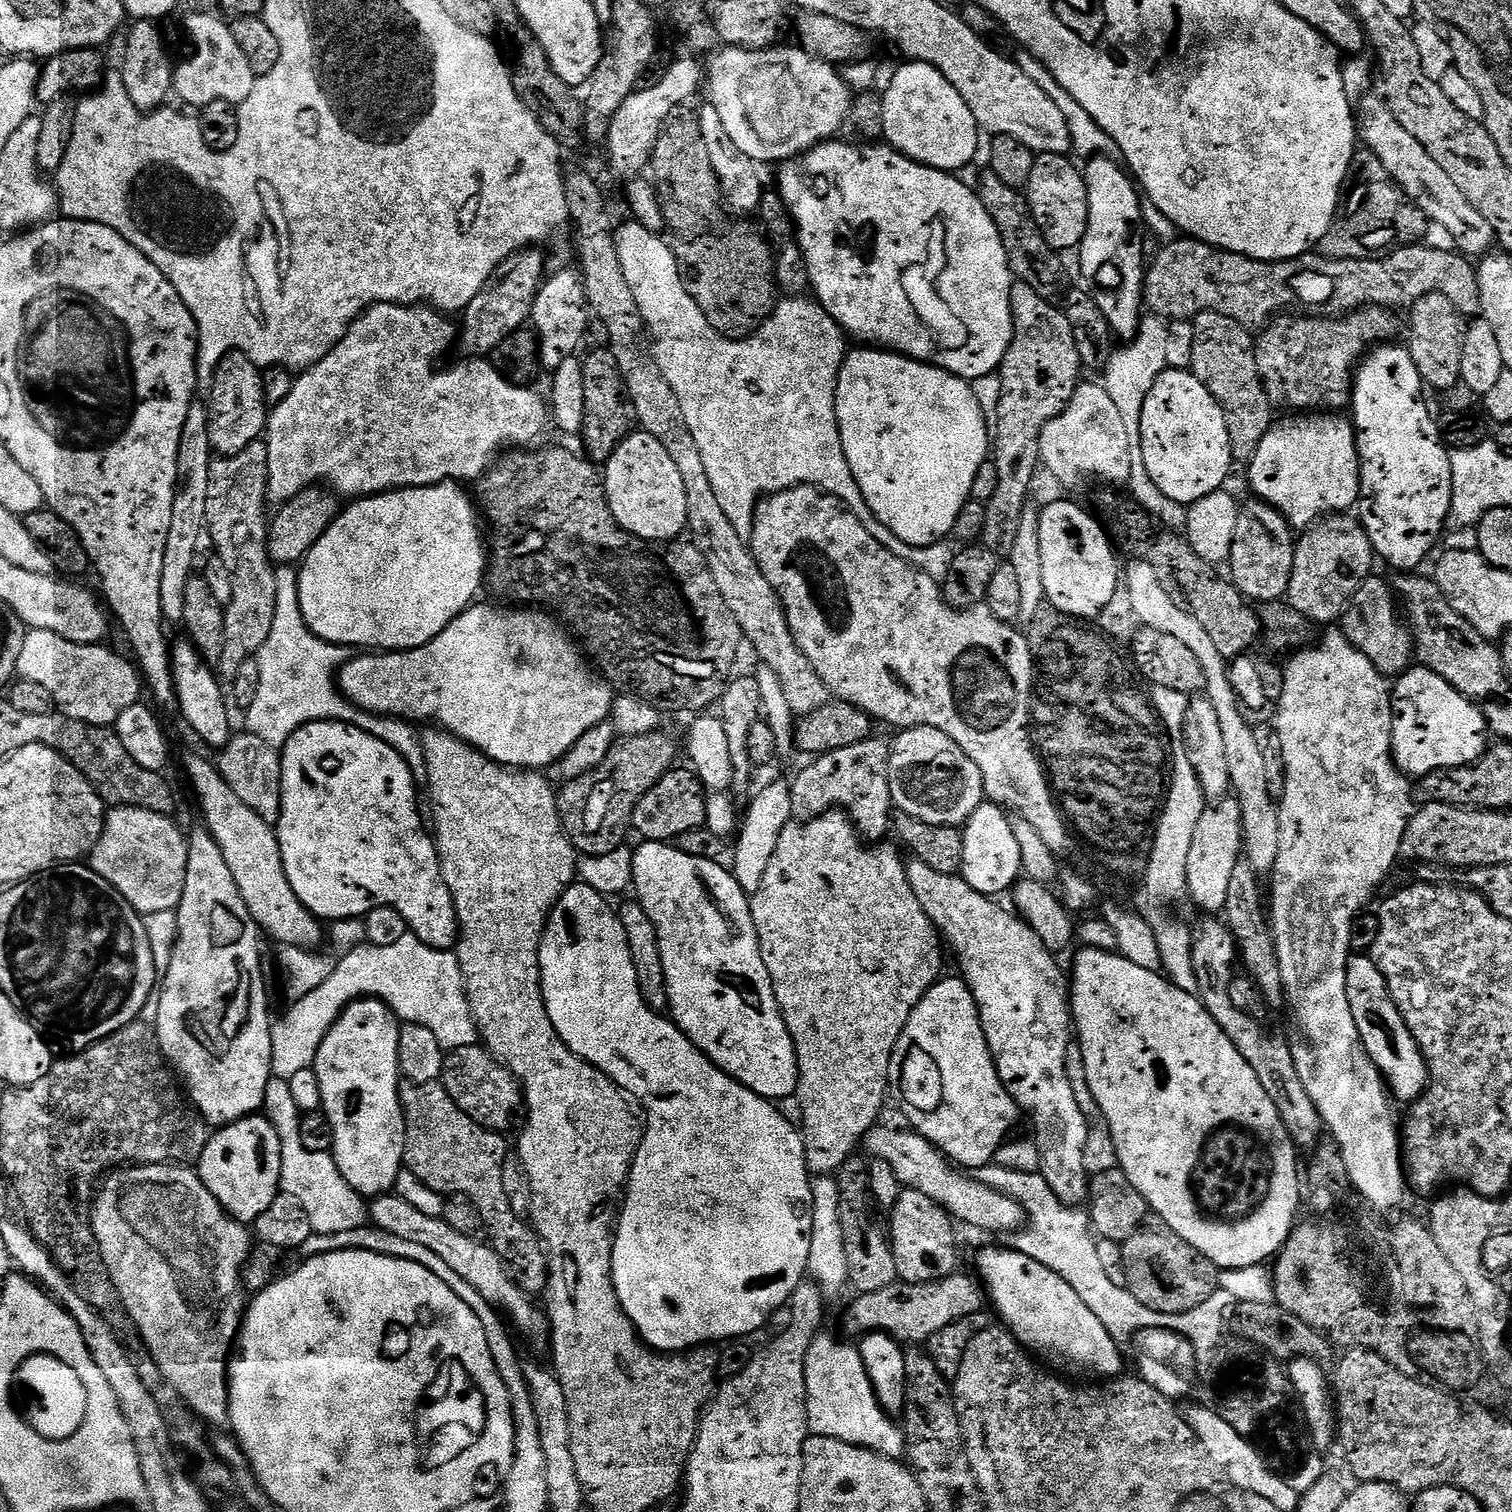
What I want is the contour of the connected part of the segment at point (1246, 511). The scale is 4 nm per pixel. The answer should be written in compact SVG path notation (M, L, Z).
M1259 498L1241 507L1238 514L1238 526L1234 526L1234 546L1230 550L1226 561L1227 567L1232 567L1230 579L1245 601L1255 602L1257 605L1269 604L1275 600L1284 600L1290 586L1290 574L1294 570L1294 554L1296 553L1297 537L1288 520L1277 508L1272 508Z

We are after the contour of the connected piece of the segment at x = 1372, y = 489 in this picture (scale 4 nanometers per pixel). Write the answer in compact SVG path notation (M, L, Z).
M1377 346L1364 357L1352 382L1350 420L1355 425L1360 455L1358 519L1372 543L1373 553L1392 568L1416 570L1441 543L1452 505L1450 452L1440 436L1437 417L1424 401L1426 385L1407 347Z

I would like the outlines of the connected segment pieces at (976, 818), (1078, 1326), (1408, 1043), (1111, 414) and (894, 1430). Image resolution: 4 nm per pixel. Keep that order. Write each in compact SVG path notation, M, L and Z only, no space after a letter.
M985 802L974 810L974 814L969 818L967 824L963 825L964 849L962 850L962 866L959 875L964 877L978 894L983 896L999 897L999 892L1004 892L1013 887L1022 876L1022 850L1018 850L1018 838L1014 838L1014 830L1009 813L1001 808L999 804Z
M1012 1246L982 1249L976 1256L976 1268L991 1307L993 1304L997 1314L1004 1319L1003 1327L1025 1349L1033 1353L1045 1352L1060 1364L1073 1364L1076 1368L1097 1372L1104 1376L1100 1378L1116 1378L1125 1371L1115 1338L1098 1320L1094 1310L1078 1298L1074 1286L1054 1274L1054 1270L1042 1266L1042 1262L1034 1262L1034 1258L1017 1252Z
M1353 955L1349 959L1346 998L1350 1002L1350 1014L1354 1014L1354 1022L1358 1026L1358 1034L1362 1038L1364 1048L1376 1063L1376 1069L1384 1077L1391 1095L1397 1101L1398 1099L1408 1100L1407 1102L1419 1100L1430 1084L1428 1064L1415 1038L1410 1034L1400 1008L1392 1000L1386 978L1372 961L1371 955Z
M1082 382L1058 418L1042 430L1040 458L1043 467L1060 484L1076 488L1087 480L1127 485L1130 474L1130 438L1108 391L1099 383Z
M821 1334L804 1359L806 1390L808 1391L808 1430L814 1436L829 1436L854 1446L874 1450L880 1456L900 1458L905 1455L904 1429L896 1424L872 1389L859 1347L839 1344L832 1336Z

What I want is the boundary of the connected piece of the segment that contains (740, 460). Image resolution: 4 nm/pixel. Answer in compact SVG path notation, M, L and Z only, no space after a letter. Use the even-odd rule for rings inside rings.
M628 222L624 236L623 232L617 235L616 245L626 282L630 282L630 290L634 290L634 296L638 298L638 306L648 327L652 357L658 362L666 382L670 382L670 390L674 390L674 394L678 394L678 402L682 402L682 414L686 414L690 434L694 434L694 442L698 442L698 450L702 450L702 463L714 486L714 495L718 497L726 518L730 518L730 526L738 530L741 538L745 542L751 541L756 507L761 500L771 498L777 492L785 492L787 488L810 484L821 492L837 496L848 505L858 522L862 522L862 526L866 526L866 530L870 530L870 534L890 550L890 554L898 554L898 558L913 564L919 572L943 582L952 565L954 548L948 542L919 548L890 534L890 530L874 518L870 506L866 506L866 498L862 498L862 490L858 490L858 482L854 482L854 474L850 474L836 417L836 383L846 355L846 333L840 323L815 299L784 298L777 303L771 318L757 335L746 340L727 340L713 330L696 299L686 290L676 254L661 233Z

